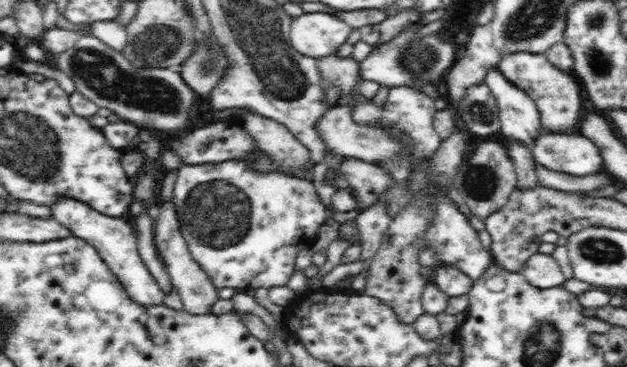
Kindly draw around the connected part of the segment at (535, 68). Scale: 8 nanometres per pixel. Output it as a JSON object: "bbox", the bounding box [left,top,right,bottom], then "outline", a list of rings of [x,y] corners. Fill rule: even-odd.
{"bbox":[497,52,582,134],"outline":[[[515,52],[502,56],[497,68],[503,74],[503,78],[510,80],[514,87],[525,92],[537,106],[540,113],[541,124],[544,124],[542,131],[562,132],[570,134],[578,130],[580,120],[582,120],[582,96],[580,95],[580,80],[576,75],[570,75],[568,70],[557,69],[543,53]]]}

